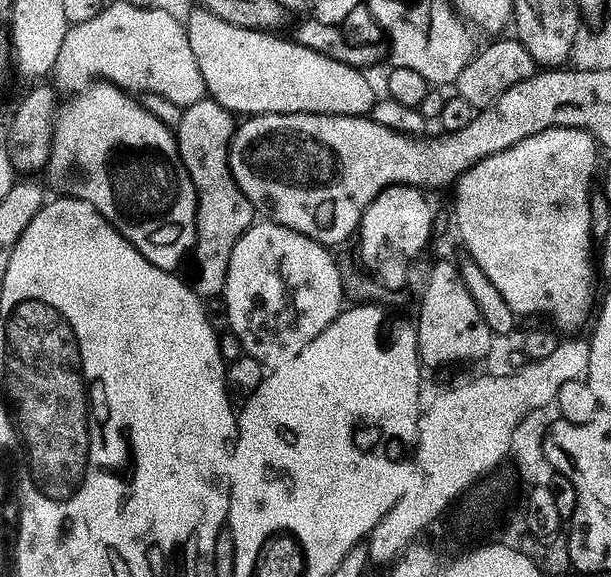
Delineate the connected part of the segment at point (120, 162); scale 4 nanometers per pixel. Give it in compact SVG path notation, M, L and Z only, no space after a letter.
M98 82L89 87L88 90L78 93L74 102L64 103L57 121L57 136L53 141L53 158L49 162L47 171L48 185L58 191L58 195L67 198L78 198L81 202L86 202L94 206L108 222L116 226L117 231L136 248L144 258L155 268L170 272L180 271L181 261L185 258L185 253L192 251L197 244L197 189L191 180L189 170L181 158L181 146L177 142L177 135L167 124L160 122L144 105L141 106L134 95L112 86L109 82Z

